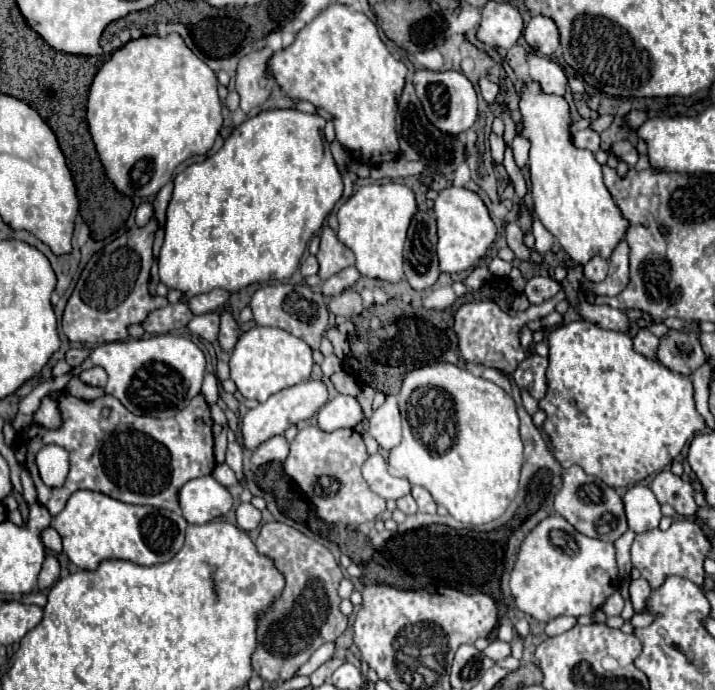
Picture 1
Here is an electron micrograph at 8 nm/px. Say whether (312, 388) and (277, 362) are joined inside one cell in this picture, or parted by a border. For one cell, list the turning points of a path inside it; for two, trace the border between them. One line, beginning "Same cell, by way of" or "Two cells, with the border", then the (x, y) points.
Two cells, with the border (255, 403), (267, 401), (271, 395), (311, 378)

